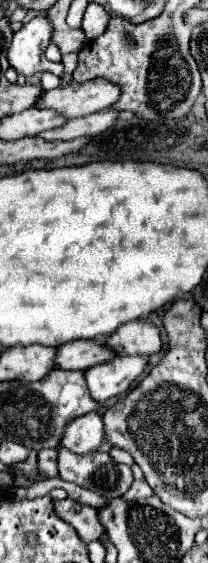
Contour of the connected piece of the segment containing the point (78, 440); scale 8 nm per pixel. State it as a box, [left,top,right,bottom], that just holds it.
[61,412,105,454]

